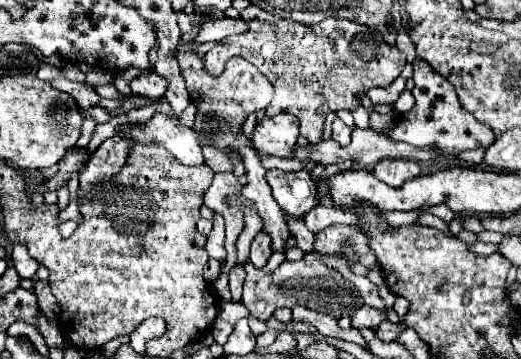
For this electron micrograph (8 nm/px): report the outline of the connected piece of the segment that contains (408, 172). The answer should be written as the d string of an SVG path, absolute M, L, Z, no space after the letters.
M382 159L374 167L374 175L390 187L402 187L404 181L420 175L420 167L416 161L408 159Z

